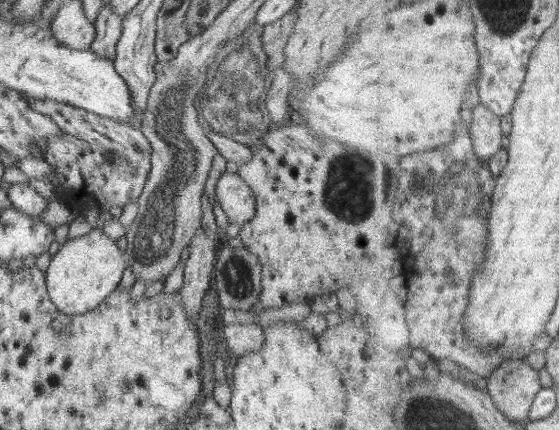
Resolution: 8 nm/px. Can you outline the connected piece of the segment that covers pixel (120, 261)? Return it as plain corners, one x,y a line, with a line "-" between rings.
90,229
87,234
64,242
52,256
45,272
50,301
67,315
92,311
118,287
126,267
125,254
118,248
116,241
101,230

